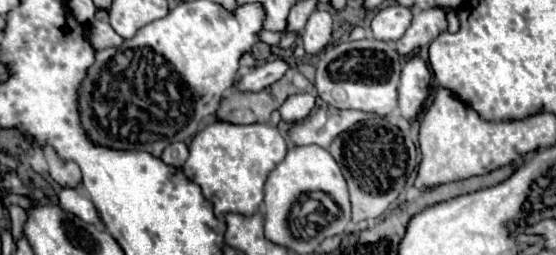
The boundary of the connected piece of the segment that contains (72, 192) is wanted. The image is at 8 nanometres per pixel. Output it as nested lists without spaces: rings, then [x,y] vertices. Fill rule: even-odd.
[[[62,189],[58,193],[60,205],[62,209],[72,209],[72,213],[76,217],[80,217],[84,223],[98,223],[100,217],[92,205],[92,201],[88,199],[88,195],[84,191],[76,191],[76,189]]]

